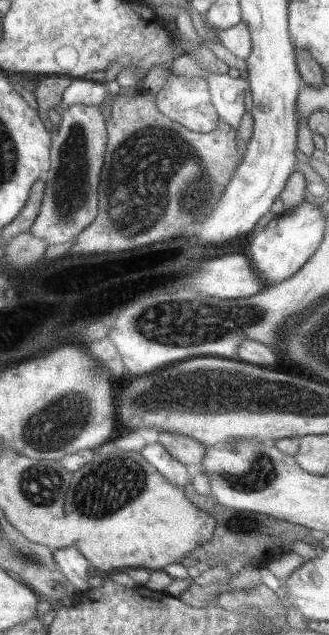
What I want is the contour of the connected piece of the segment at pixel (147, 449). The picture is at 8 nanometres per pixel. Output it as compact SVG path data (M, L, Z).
M158 441L148 444L139 450L139 453L172 485L185 489L188 486L189 467L178 462Z

